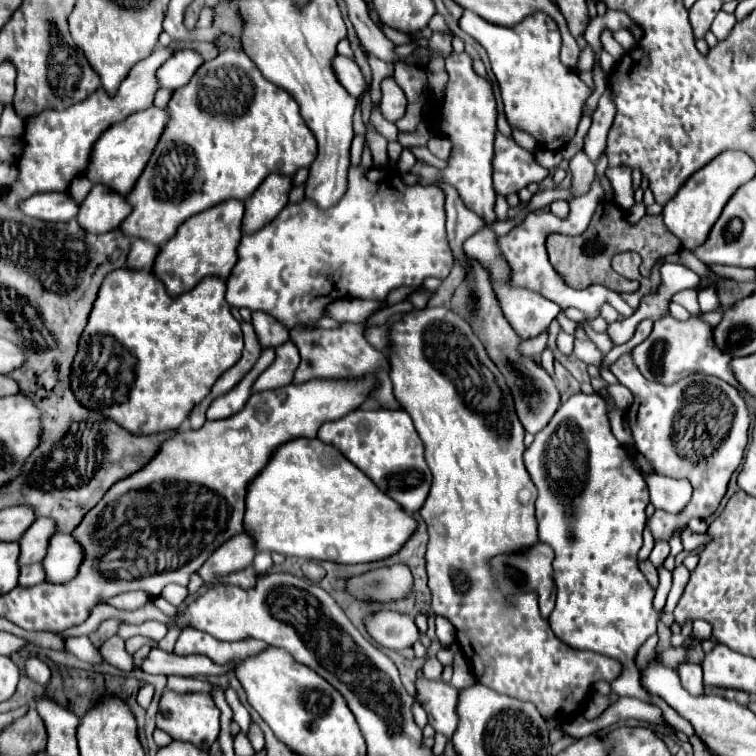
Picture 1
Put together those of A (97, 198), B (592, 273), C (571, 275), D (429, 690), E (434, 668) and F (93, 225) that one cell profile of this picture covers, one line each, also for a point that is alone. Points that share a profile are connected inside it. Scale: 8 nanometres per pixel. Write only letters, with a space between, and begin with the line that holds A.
A F
B C
D
E

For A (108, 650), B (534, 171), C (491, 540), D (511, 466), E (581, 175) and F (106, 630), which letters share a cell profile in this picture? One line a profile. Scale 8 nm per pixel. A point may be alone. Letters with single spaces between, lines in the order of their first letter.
A
B
C D
E
F

